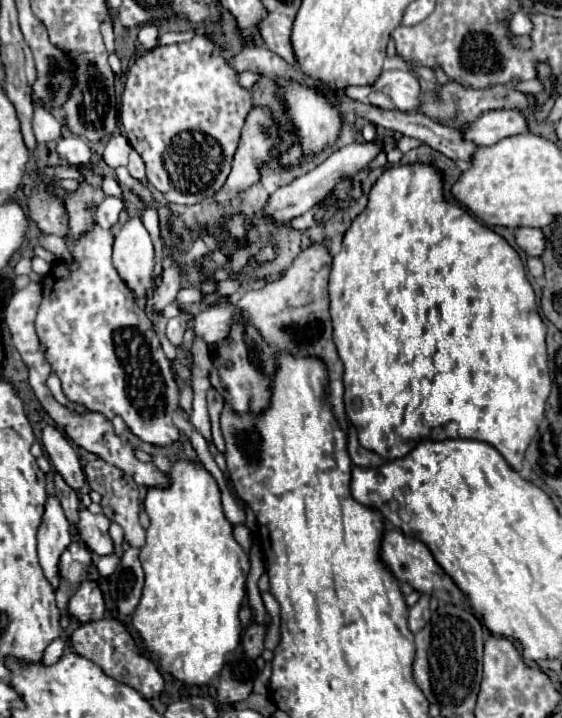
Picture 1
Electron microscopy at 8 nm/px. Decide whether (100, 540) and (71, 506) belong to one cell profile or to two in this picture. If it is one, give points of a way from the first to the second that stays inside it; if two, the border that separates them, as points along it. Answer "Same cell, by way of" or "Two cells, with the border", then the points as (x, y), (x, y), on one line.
Two cells, with the border (76, 536), (76, 530), (74, 529), (74, 527), (77, 525), (78, 513), (81, 507)

